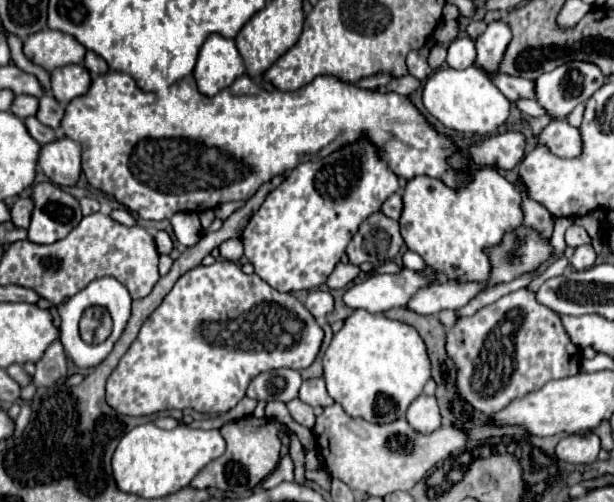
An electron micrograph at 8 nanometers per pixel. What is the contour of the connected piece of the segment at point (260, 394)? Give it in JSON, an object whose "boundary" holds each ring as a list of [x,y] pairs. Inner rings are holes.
{"boundary":[[[280,368],[280,370],[270,370],[270,372],[262,372],[258,374],[248,390],[246,396],[248,398],[256,398],[256,400],[282,400],[282,402],[290,402],[298,396],[298,390],[302,386],[302,378],[298,370],[292,368]]]}

